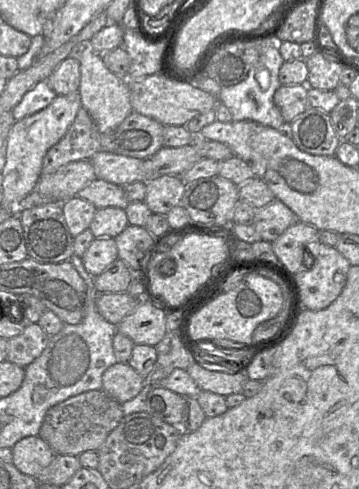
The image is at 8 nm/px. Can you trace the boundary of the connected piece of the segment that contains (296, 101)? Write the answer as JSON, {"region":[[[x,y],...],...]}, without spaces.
{"region":[[[306,84],[281,85],[274,93],[273,100],[286,123],[291,123],[309,106]]]}

